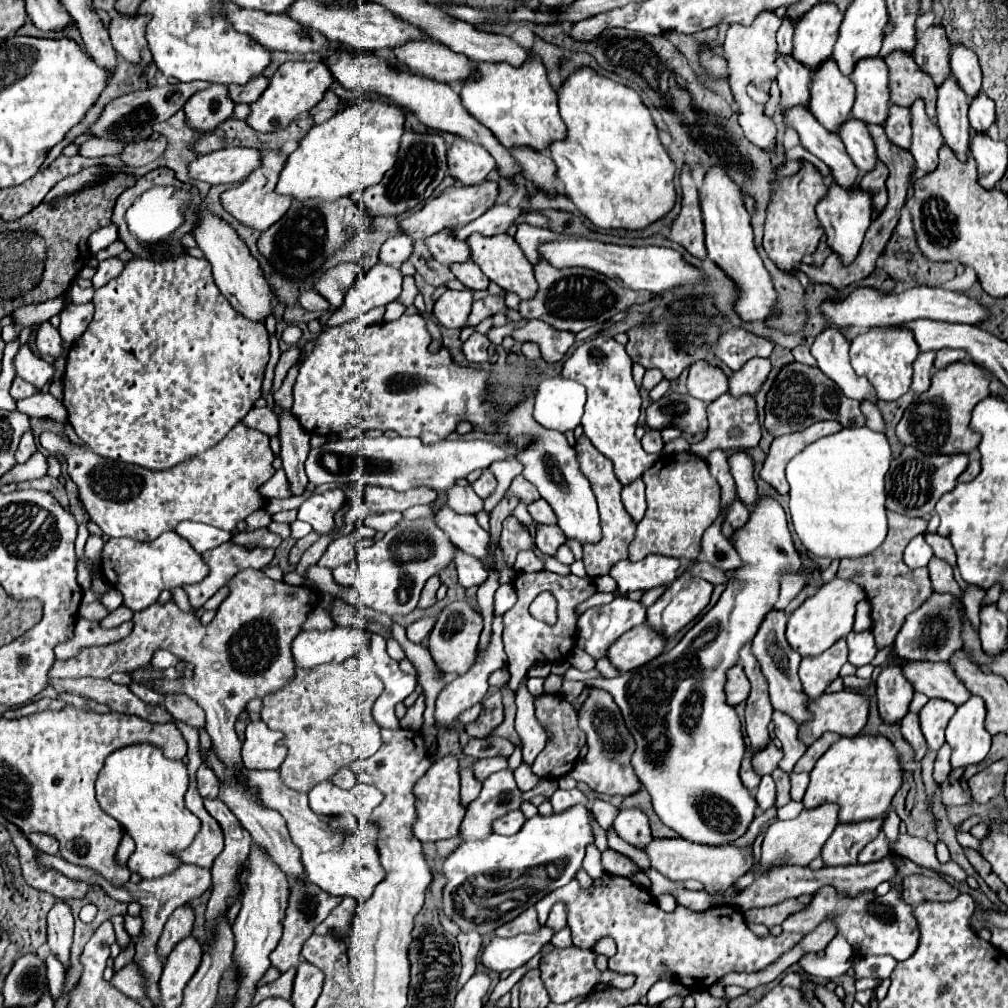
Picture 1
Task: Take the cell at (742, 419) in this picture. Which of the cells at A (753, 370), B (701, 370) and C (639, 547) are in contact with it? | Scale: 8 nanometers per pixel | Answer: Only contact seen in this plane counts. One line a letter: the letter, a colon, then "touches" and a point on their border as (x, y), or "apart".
A: touches (741, 396)
B: touches (717, 398)
C: touches (697, 454)

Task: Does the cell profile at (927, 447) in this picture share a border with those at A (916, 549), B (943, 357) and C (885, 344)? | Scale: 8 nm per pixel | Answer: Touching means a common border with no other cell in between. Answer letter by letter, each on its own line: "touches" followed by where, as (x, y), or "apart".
A: apart
B: touches (951, 364)
C: touches (929, 386)

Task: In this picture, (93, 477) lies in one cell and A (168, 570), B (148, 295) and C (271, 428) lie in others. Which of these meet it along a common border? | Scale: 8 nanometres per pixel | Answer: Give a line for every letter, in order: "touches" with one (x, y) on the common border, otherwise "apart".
A: touches (139, 540)
B: touches (162, 469)
C: touches (255, 429)

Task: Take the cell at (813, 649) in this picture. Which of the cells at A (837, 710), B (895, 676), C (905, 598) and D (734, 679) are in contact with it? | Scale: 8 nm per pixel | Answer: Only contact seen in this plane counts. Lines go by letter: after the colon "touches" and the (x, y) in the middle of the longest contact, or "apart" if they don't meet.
A: apart
B: apart
C: touches (855, 583)
D: apart

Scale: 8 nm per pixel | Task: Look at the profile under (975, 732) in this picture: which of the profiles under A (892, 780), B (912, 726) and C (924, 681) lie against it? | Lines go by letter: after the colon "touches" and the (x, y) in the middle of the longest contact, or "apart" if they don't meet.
A: apart
B: apart
C: touches (964, 703)

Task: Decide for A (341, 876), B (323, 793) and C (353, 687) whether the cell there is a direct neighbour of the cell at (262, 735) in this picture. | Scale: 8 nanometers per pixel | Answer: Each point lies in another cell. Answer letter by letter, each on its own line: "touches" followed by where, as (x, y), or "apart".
A: touches (252, 770)
B: apart
C: touches (273, 729)

